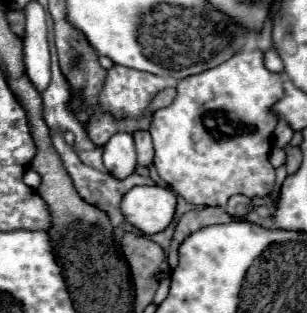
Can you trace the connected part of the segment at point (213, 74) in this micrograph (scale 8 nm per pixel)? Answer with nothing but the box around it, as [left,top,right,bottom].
[151,52,285,206]

